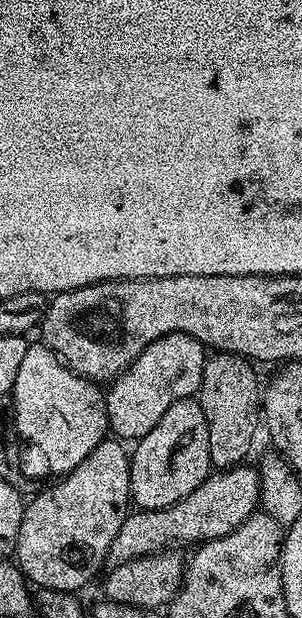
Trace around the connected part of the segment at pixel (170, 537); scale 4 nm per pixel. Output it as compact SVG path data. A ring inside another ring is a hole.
M249 466L214 470L201 482L199 489L187 493L187 497L175 505L158 511L137 509L126 515L119 533L115 533L115 541L111 541L105 567L112 569L132 559L170 549L192 548L212 539L227 537L227 533L239 529L239 525L258 510L261 502L261 473L256 466Z

